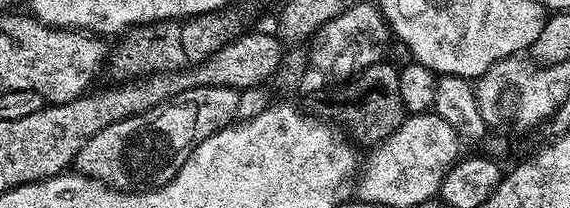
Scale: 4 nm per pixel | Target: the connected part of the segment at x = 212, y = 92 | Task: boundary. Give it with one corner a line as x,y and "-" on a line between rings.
195,87
185,91
172,101
163,102
143,114
133,115
131,118
101,128
77,152
73,163
74,169
80,174
112,186
114,190
138,192
154,190
156,186
169,184
177,176
177,172
181,172
185,160
189,160
189,156
193,152
193,148
197,148
197,144
201,144
209,136
213,136
219,130
224,130
226,126
232,125
236,121
238,99
239,91
229,87

